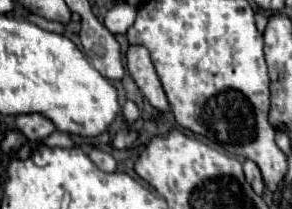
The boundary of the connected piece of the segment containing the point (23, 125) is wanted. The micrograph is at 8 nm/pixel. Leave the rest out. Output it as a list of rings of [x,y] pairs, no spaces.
[[[18,115],[16,117],[16,127],[30,139],[30,141],[40,141],[46,139],[56,131],[54,123],[42,115]]]

